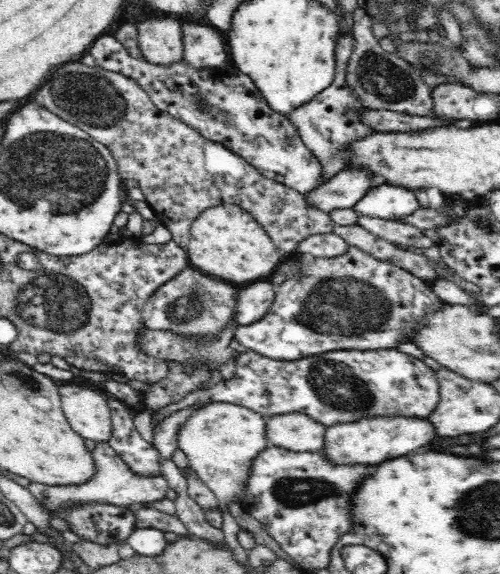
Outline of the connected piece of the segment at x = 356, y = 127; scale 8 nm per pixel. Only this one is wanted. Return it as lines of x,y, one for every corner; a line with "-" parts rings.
341,32
334,36
334,75
331,86
316,94
307,104
287,113
287,117
295,123
303,142
313,151
313,154
323,165
323,178
329,181
337,172
343,170
351,160
351,142
363,140
376,130
373,125
361,120
363,112
369,112
371,107
363,103
363,99
355,93
354,86
348,82
347,64
351,60
351,38
343,36

